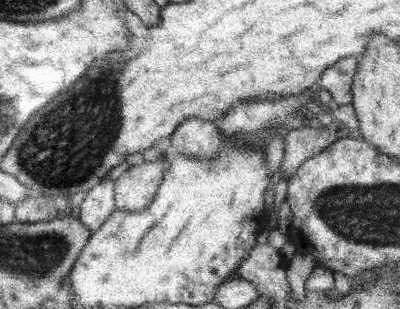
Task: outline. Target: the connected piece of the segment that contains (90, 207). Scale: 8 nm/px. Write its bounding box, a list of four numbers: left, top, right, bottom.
[80,177,117,231]

